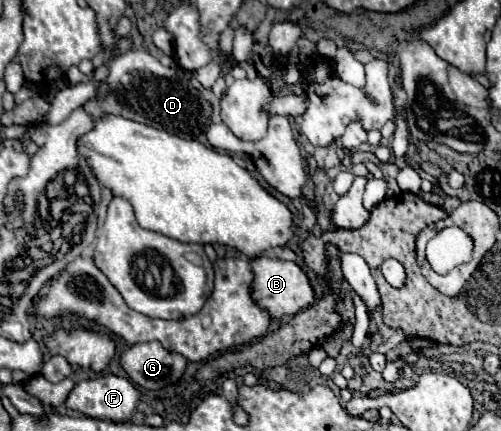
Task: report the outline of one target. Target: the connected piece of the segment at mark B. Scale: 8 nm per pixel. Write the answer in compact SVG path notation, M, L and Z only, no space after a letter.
M258 257L250 261L252 271L254 271L254 281L252 281L252 297L254 301L268 309L268 313L274 319L280 317L292 317L304 307L310 307L314 303L314 289L308 279L308 275L294 263L294 261L282 261L282 259L270 259L270 257Z

